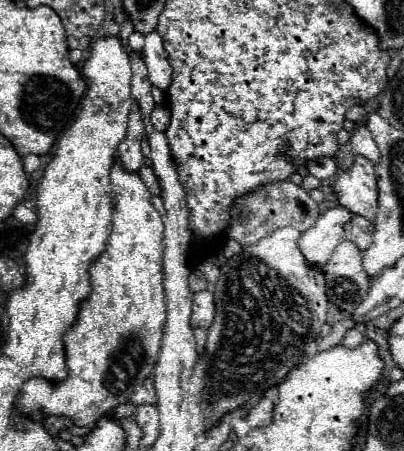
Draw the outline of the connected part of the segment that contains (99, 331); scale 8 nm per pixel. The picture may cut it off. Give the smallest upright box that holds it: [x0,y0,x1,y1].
[18,160,166,427]

